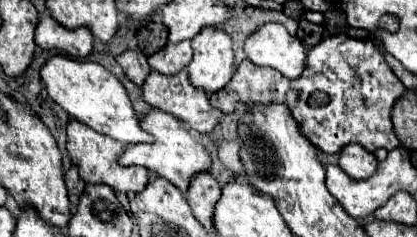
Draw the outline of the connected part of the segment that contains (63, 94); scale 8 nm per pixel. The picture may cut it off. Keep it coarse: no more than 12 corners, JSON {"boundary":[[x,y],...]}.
{"boundary":[[51,55],[39,73],[77,121],[151,141],[125,87],[95,61]]}

